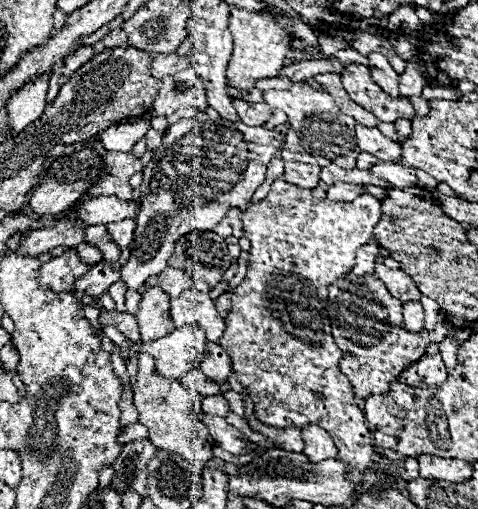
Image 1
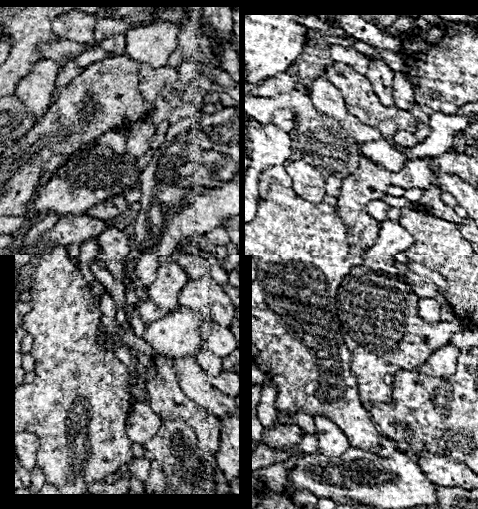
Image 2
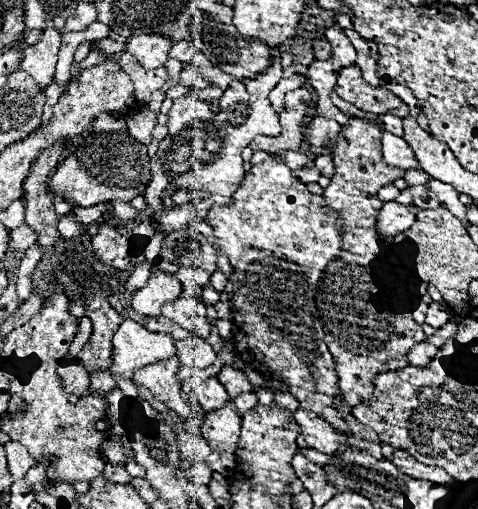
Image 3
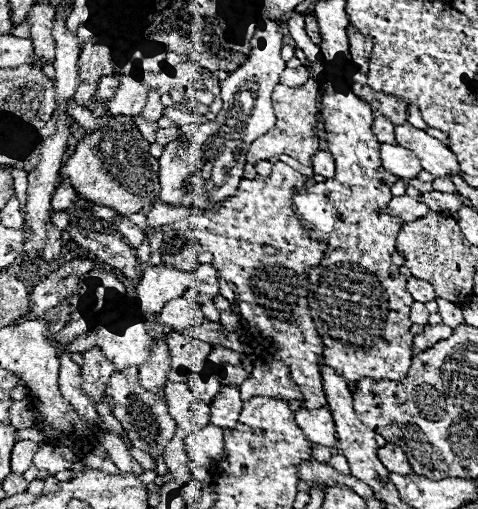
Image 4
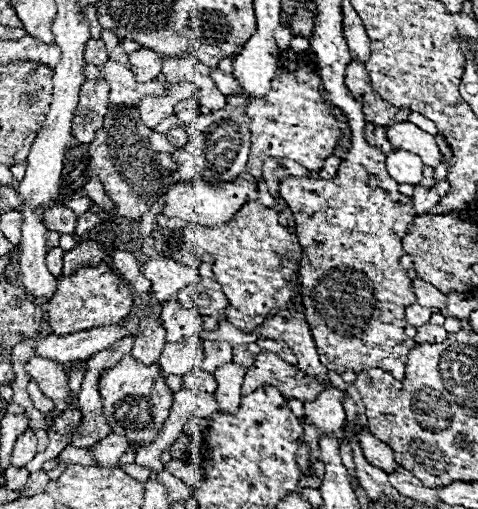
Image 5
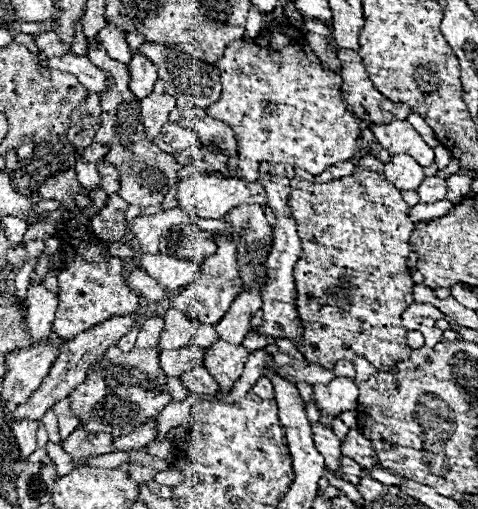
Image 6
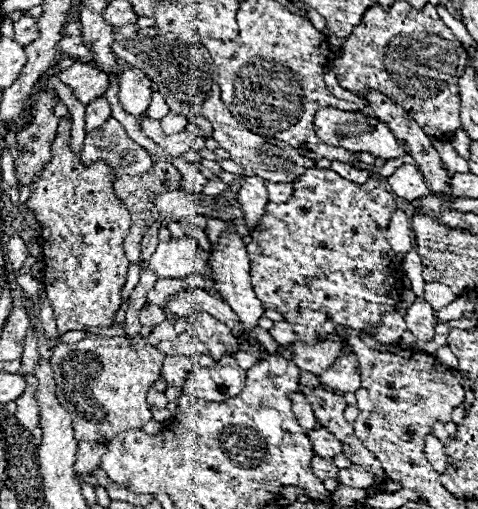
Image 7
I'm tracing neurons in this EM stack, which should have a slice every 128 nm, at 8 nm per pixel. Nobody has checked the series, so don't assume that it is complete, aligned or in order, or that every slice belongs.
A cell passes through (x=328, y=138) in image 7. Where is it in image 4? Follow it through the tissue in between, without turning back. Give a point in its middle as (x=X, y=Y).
(x=436, y=157)

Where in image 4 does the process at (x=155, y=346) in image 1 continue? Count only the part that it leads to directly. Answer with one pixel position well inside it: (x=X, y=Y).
(x=127, y=345)

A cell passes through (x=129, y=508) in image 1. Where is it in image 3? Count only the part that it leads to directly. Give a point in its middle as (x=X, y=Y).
(x=115, y=473)

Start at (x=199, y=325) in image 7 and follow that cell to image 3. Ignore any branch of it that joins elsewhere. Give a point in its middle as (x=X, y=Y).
(x=221, y=429)

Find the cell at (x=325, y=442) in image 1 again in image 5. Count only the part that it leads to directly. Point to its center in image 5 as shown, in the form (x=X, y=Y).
(x=326, y=412)

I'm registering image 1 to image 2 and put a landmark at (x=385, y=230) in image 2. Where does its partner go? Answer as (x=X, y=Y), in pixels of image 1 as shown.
(x=379, y=215)

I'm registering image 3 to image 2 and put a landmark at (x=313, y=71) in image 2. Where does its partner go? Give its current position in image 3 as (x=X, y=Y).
(x=307, y=56)

